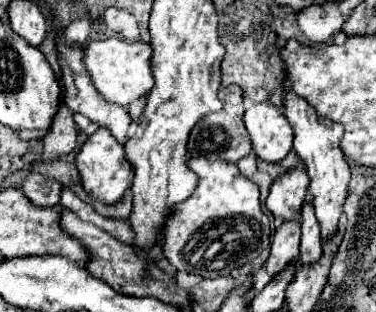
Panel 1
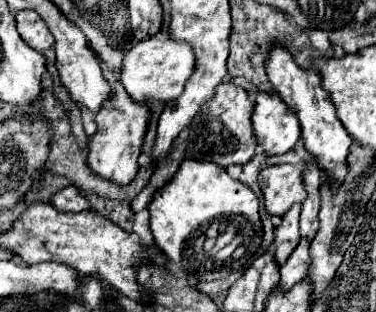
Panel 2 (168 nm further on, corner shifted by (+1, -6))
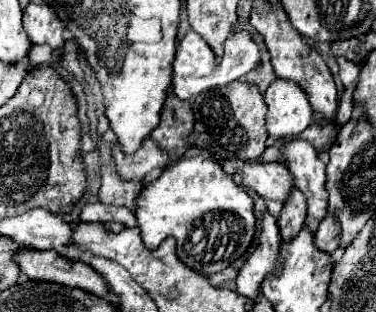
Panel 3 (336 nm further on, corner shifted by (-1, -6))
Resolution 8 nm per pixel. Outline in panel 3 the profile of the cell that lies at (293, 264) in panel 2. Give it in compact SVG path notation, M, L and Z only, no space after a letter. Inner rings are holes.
M327 215L319 223L319 227L317 227L315 235L313 235L313 241L315 241L317 249L327 253L327 255L333 255L333 251L339 249L339 239L335 241L337 233L339 233L339 227L335 227L335 219L331 219L331 215Z

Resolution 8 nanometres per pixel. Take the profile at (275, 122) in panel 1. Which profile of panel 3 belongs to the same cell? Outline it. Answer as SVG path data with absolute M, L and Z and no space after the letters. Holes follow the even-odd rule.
M275 79L265 91L267 103L267 135L275 139L295 139L313 121L307 95L297 83Z

